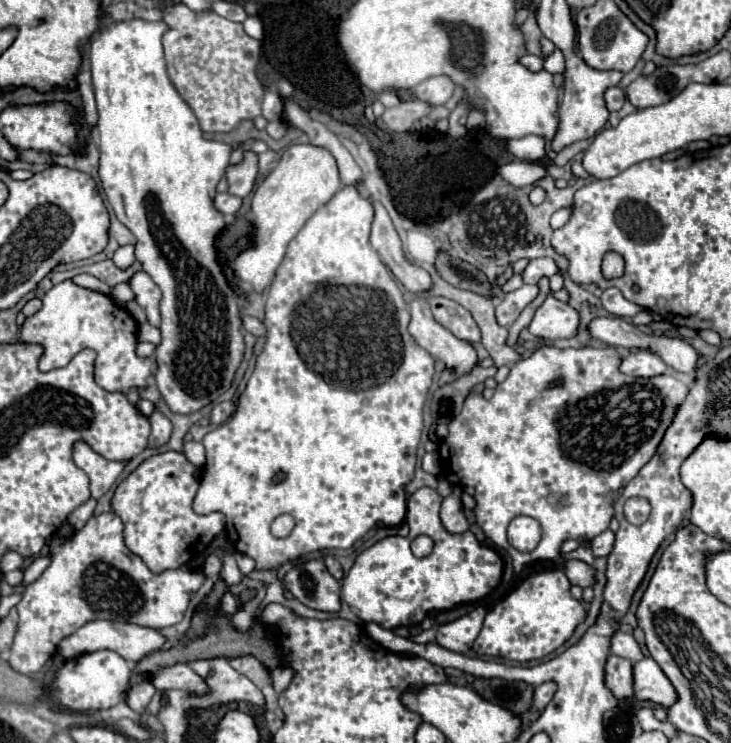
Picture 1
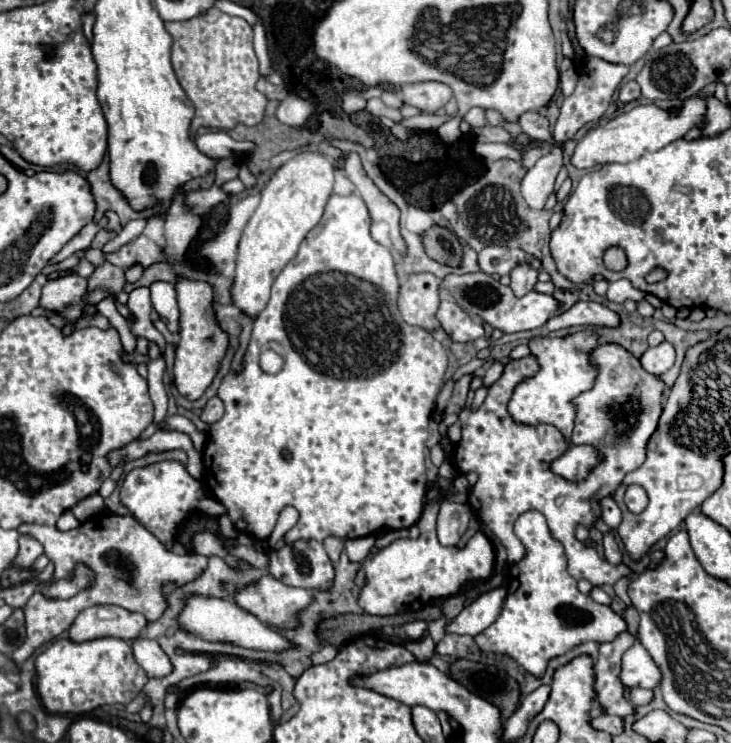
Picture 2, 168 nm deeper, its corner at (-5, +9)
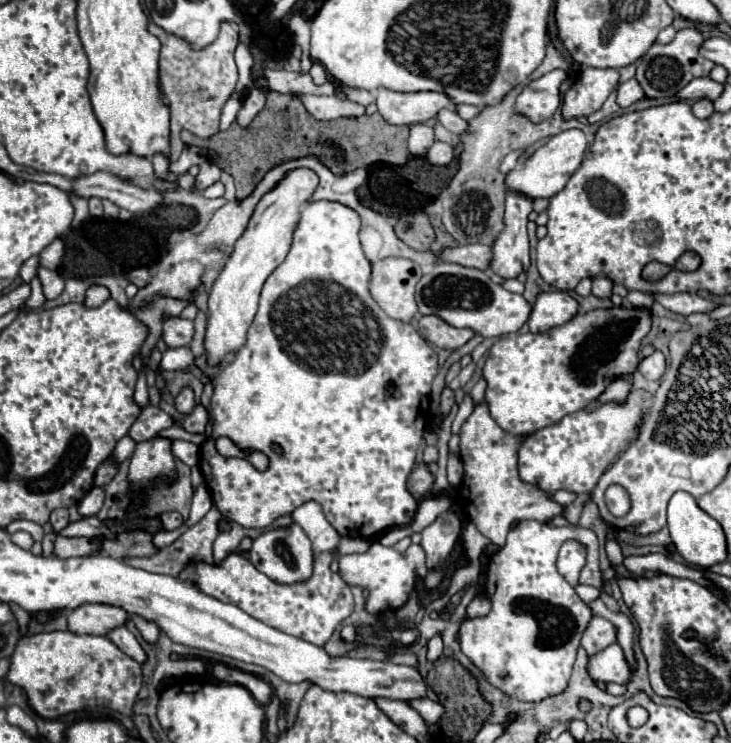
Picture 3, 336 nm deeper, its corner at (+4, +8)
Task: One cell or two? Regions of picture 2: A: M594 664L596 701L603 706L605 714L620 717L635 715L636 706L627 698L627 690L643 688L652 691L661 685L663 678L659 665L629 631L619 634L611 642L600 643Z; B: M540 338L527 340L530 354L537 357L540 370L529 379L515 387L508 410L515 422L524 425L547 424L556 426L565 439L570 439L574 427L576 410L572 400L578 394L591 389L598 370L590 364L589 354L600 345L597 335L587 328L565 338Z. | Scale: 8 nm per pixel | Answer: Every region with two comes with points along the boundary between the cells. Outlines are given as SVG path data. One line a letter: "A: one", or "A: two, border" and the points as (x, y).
A: two, border (636, 641), (622, 654), (620, 663), (619, 680), (627, 689)
B: one

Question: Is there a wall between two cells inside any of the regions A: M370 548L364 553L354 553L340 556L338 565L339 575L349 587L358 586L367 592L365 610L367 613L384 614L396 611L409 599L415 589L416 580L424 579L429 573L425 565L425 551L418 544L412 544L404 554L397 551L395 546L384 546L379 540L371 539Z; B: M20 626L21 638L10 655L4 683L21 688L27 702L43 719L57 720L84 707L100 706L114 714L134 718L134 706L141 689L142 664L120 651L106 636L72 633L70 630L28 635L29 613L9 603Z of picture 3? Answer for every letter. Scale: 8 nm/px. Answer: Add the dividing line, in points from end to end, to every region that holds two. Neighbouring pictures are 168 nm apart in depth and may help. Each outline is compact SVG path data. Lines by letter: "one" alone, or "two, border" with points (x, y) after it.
A: one
B: one

